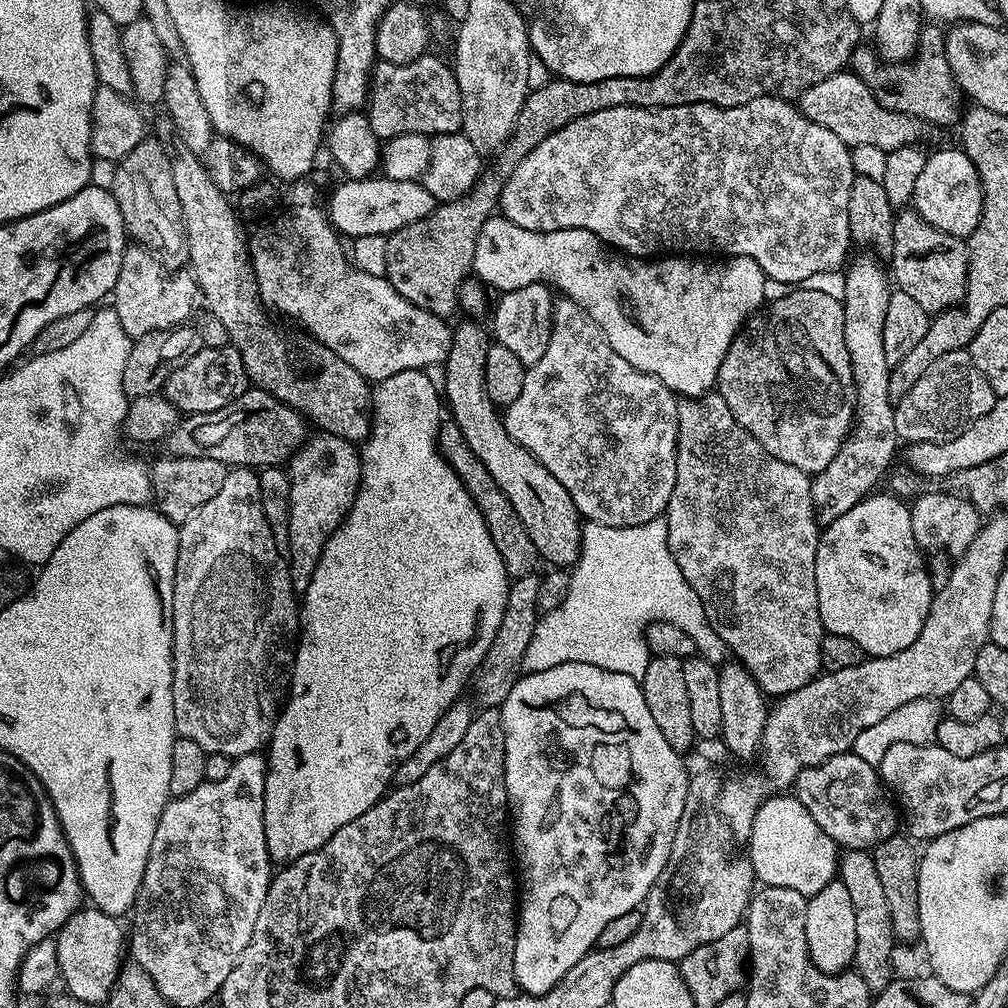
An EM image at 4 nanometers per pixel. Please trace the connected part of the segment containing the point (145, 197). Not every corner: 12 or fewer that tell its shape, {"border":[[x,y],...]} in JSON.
{"border":[[145,138],[110,189],[125,233],[168,270],[188,264],[164,144]]}

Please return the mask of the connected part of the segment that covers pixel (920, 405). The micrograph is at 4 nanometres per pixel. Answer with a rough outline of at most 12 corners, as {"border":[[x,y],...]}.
{"border":[[968,351],[895,401],[908,444],[950,440],[997,399]]}

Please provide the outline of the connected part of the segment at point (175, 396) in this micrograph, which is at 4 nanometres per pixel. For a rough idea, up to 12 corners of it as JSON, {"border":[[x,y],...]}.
{"border":[[231,346],[197,347],[166,378],[181,414],[230,406],[250,387]]}

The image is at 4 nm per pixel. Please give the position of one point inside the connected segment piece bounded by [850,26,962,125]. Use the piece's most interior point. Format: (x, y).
(924, 86)

